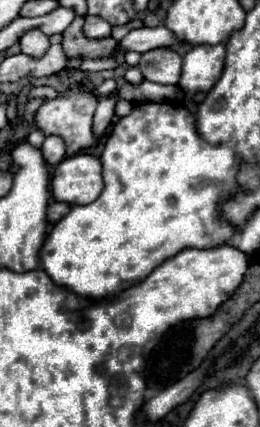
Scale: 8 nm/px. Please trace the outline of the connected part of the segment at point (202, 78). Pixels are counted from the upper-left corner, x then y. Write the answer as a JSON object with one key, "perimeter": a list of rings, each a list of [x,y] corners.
{"perimeter":[[[224,44],[194,46],[184,56],[180,88],[186,92],[208,92],[224,68]]]}

